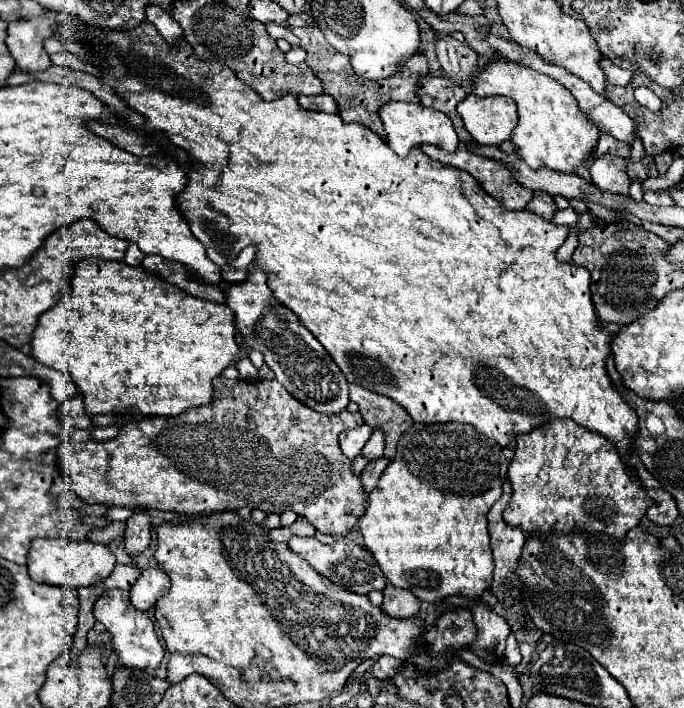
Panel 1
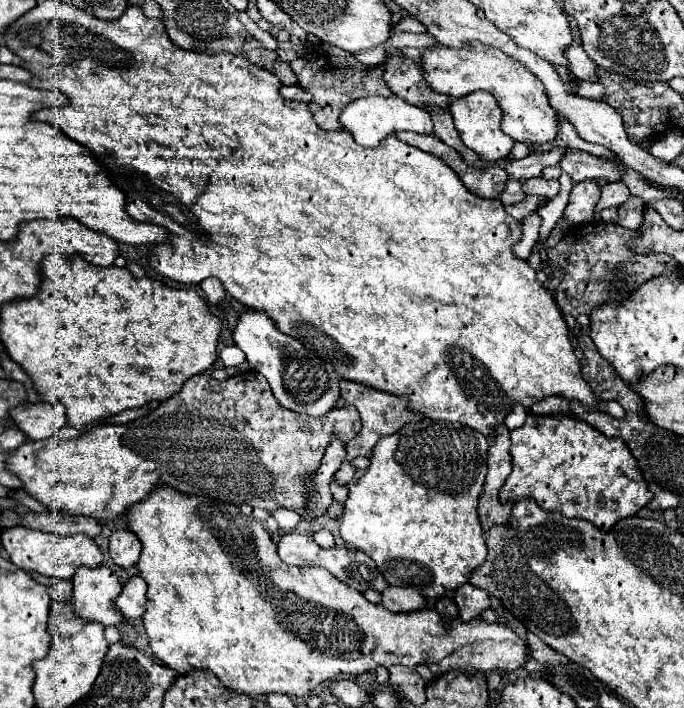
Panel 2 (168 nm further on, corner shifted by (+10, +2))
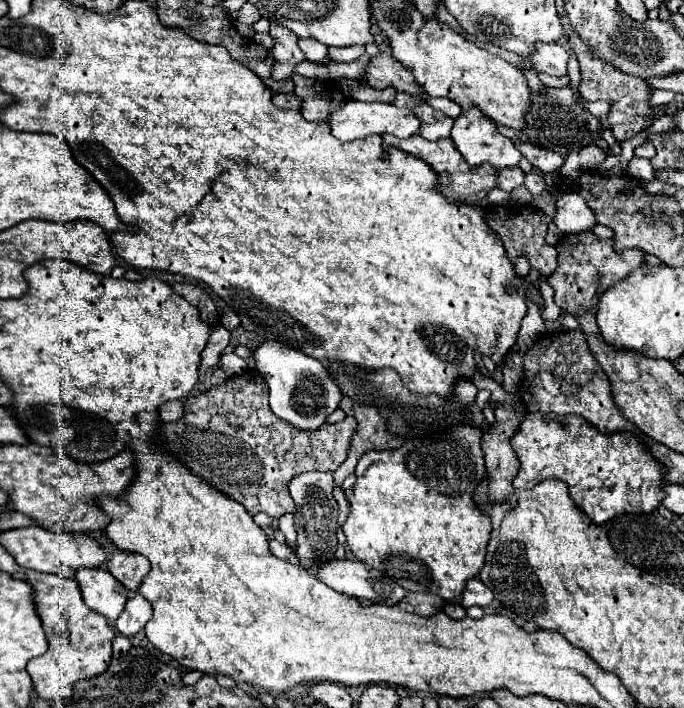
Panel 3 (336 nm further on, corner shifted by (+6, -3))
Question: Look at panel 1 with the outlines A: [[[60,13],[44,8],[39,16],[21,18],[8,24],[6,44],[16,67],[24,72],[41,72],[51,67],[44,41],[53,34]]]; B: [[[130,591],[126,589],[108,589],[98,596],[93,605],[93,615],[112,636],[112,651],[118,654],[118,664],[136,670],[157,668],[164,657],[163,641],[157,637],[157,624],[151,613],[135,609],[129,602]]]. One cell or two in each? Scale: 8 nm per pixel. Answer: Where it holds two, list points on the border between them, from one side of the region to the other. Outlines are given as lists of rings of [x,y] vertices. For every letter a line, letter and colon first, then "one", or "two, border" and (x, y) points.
A: one
B: one

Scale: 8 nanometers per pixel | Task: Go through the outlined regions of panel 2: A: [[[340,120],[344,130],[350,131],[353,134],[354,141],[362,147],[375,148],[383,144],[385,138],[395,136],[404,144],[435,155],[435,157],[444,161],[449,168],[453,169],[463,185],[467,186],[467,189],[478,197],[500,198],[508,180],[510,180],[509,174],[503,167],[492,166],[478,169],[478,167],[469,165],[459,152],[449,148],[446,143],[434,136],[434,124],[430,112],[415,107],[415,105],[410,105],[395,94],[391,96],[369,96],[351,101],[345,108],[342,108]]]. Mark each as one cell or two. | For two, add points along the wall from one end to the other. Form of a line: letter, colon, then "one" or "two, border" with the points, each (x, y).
A: two, border (393, 135), (397, 131), (411, 131), (418, 134), (433, 135)

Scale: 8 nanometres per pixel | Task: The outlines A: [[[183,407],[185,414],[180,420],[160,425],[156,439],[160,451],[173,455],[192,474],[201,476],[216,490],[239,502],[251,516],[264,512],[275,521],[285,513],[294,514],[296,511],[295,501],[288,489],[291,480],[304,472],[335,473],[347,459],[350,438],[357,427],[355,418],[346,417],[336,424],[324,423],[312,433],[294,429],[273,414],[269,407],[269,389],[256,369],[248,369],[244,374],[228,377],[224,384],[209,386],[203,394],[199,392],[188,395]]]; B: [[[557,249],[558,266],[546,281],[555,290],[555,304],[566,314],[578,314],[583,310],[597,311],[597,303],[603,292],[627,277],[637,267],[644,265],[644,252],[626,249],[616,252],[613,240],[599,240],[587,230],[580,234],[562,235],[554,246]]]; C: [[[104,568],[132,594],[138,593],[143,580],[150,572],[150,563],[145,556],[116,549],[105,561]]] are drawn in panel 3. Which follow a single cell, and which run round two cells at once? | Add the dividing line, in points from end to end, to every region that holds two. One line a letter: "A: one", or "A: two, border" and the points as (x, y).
A: one
B: one
C: one

